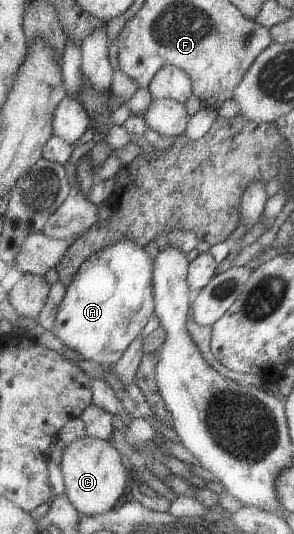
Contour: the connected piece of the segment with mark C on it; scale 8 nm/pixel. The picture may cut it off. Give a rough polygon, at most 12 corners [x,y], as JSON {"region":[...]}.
{"region":[[84,435],[59,462],[80,515],[110,510],[126,488],[120,453]]}

